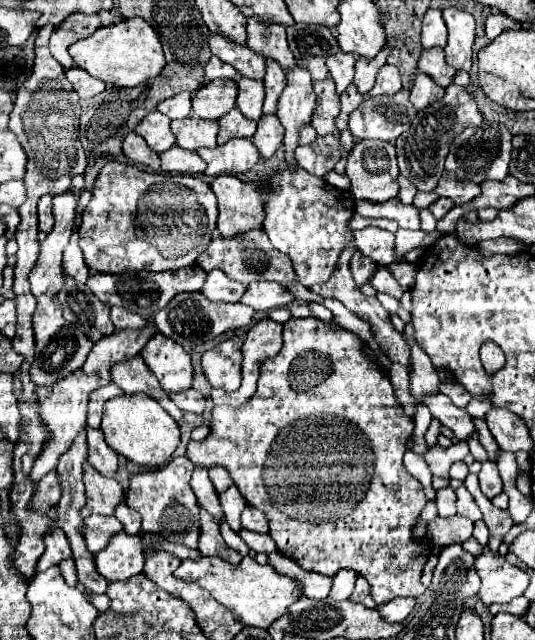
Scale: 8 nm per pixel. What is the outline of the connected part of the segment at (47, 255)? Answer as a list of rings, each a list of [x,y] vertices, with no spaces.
[[[71,193],[55,195],[53,197],[53,211],[55,211],[55,225],[47,239],[41,243],[37,267],[29,273],[31,293],[37,299],[37,309],[33,313],[33,331],[35,331],[35,361],[31,365],[31,381],[37,387],[51,387],[59,379],[65,379],[69,373],[83,367],[87,353],[91,351],[93,341],[89,341],[81,331],[77,331],[71,323],[67,323],[61,315],[61,303],[57,301],[57,293],[63,287],[63,273],[61,273],[61,255],[69,243],[75,219],[75,205],[77,199]]]

